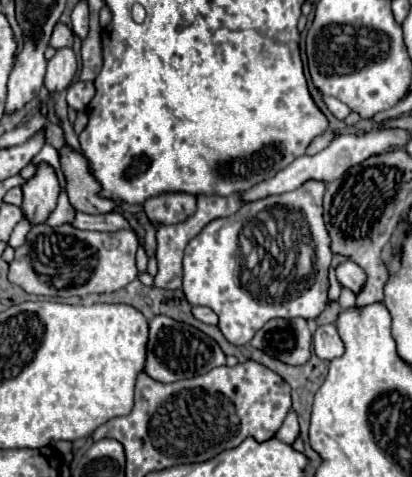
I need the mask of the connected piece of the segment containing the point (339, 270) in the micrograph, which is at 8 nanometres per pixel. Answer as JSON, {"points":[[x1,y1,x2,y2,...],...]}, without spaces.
{"points":[[346,260,346,262,342,262,342,264,336,266,336,278,338,278,338,282,340,282,342,286,354,290,356,294,362,290,362,286,364,286,364,282,366,282,364,270,362,270,358,264,350,262,350,260]]}

